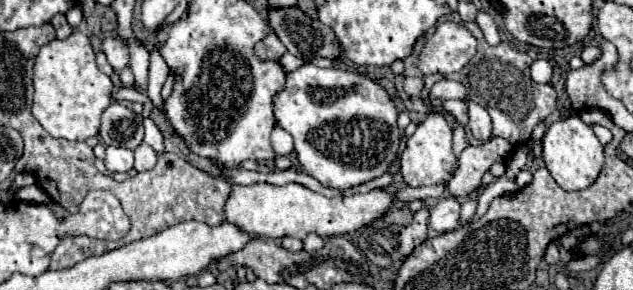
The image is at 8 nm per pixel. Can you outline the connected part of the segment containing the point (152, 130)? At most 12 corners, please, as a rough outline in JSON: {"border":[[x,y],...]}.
{"border":[[152,118],[144,120],[144,144],[164,154],[164,138]]}

